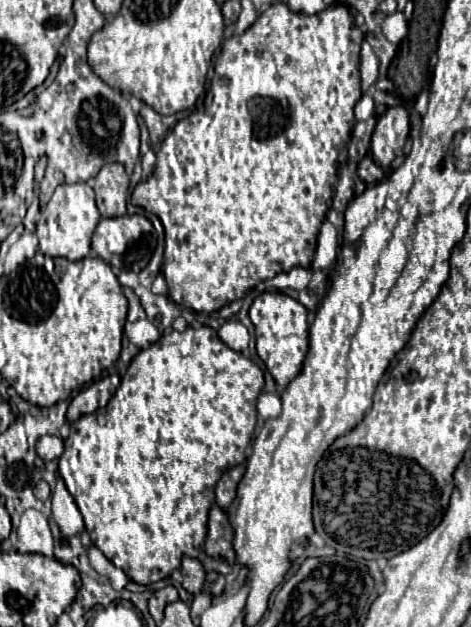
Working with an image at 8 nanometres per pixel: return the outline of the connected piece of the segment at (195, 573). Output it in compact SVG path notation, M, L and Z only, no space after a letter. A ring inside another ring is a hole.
M184 557L182 559L182 567L180 567L182 575L184 575L184 581L182 581L182 587L188 591L188 593L196 593L196 591L202 591L202 585L204 585L204 577L206 577L206 571L202 567L202 563L198 559L192 559L192 557Z

